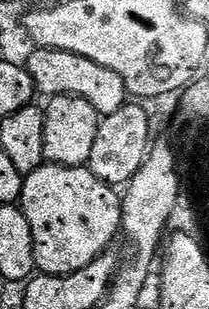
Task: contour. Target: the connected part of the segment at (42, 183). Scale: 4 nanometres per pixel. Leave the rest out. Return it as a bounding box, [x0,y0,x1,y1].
[18,163,121,277]

